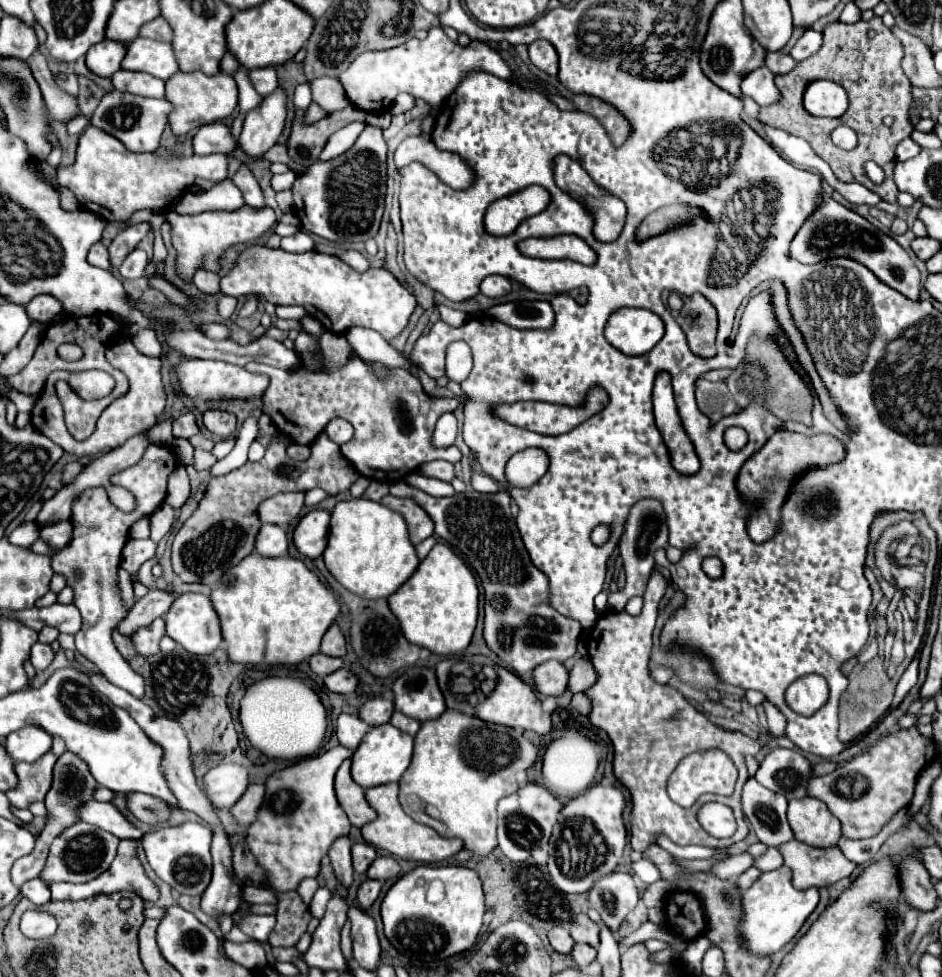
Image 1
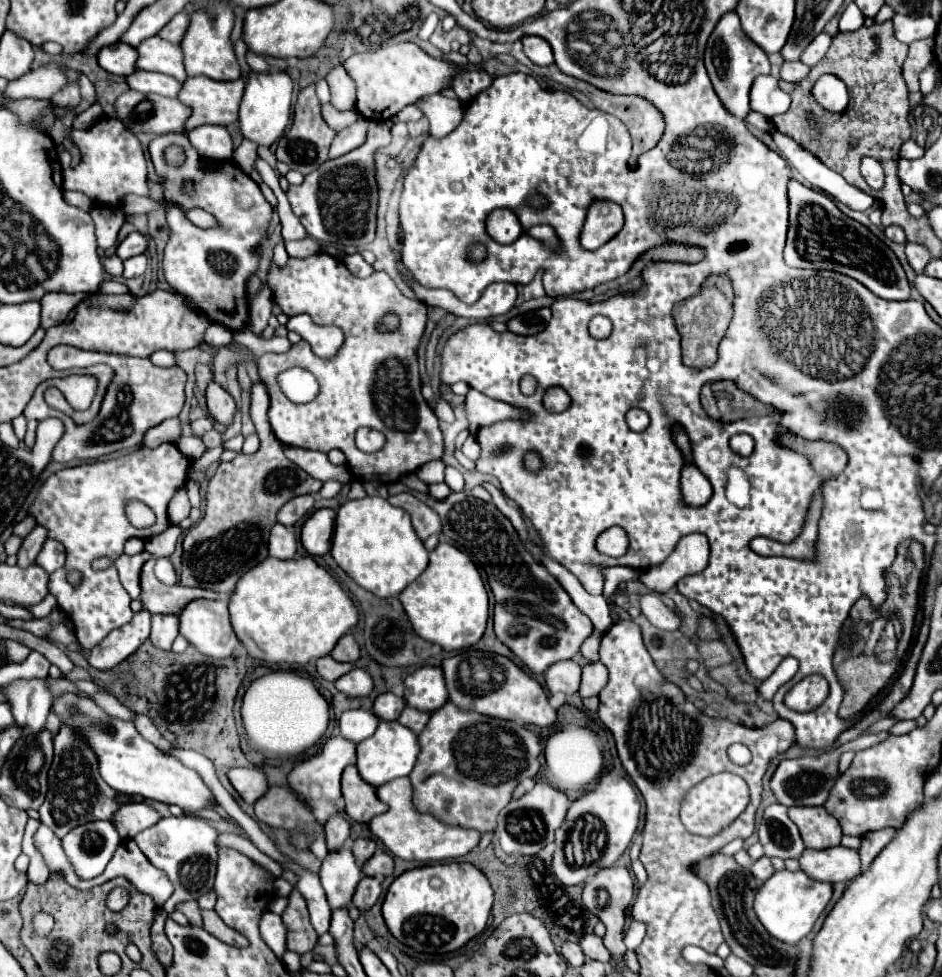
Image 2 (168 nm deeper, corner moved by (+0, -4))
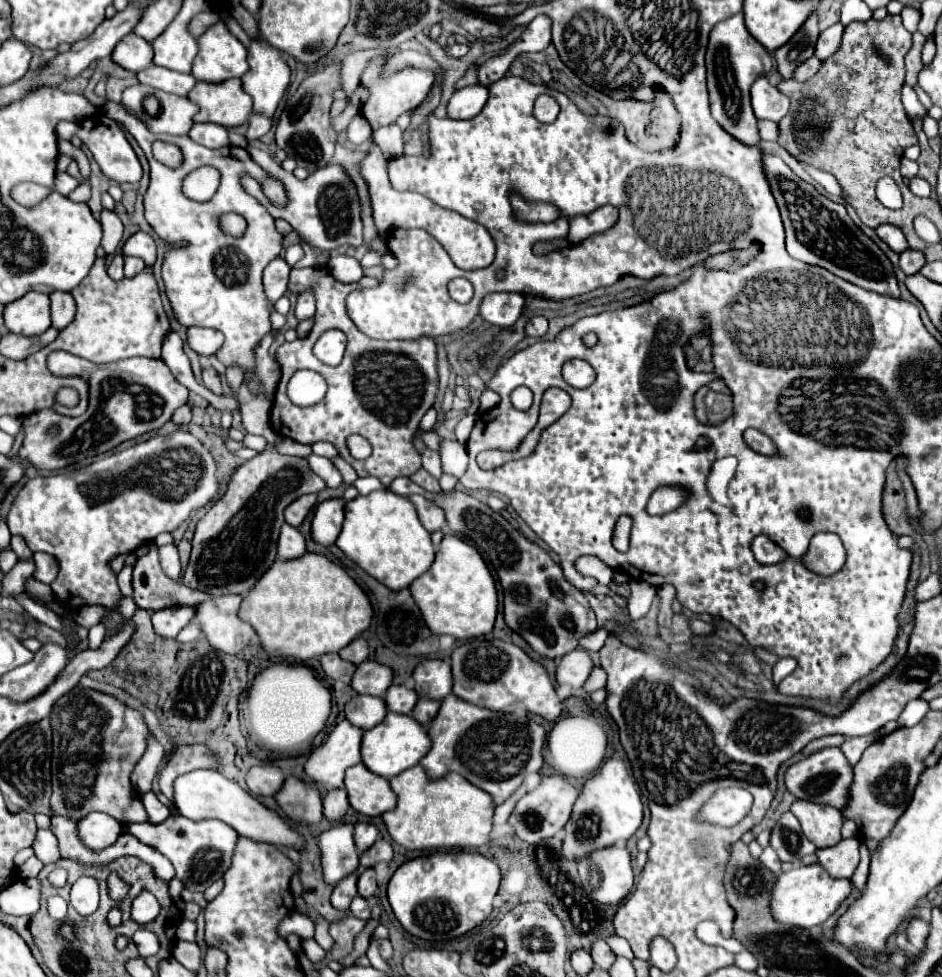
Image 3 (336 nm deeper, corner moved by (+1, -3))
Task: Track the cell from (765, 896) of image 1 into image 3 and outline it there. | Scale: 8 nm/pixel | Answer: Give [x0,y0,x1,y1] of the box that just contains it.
[769,864,851,928]

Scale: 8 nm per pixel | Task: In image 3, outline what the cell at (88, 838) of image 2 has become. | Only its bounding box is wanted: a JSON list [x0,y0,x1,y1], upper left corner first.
[77,812,123,852]

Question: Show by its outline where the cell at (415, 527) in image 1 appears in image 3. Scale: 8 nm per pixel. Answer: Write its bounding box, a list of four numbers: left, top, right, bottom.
[409,494,445,532]

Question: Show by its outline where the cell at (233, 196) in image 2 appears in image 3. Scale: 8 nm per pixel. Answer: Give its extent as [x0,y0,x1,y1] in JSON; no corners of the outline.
[103,102,283,392]

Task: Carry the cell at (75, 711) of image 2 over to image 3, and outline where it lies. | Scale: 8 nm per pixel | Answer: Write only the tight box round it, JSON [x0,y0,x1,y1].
[173,770,303,848]

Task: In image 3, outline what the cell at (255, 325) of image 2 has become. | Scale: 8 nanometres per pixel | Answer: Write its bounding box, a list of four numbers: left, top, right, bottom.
[263,258,289,304]

